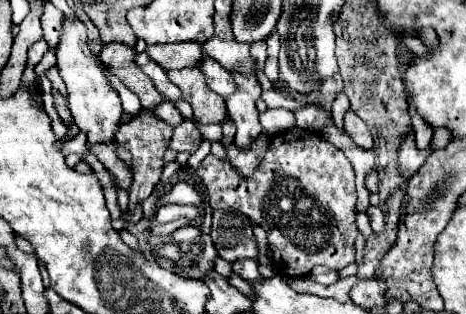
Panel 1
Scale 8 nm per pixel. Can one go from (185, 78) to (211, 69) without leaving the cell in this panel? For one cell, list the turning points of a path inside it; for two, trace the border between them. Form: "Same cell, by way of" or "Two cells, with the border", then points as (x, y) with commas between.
Two cells, with the border (199, 68), (204, 72), (205, 80), (208, 84), (208, 87), (211, 87), (212, 91), (215, 91), (218, 95), (221, 95), (223, 98), (225, 98)

